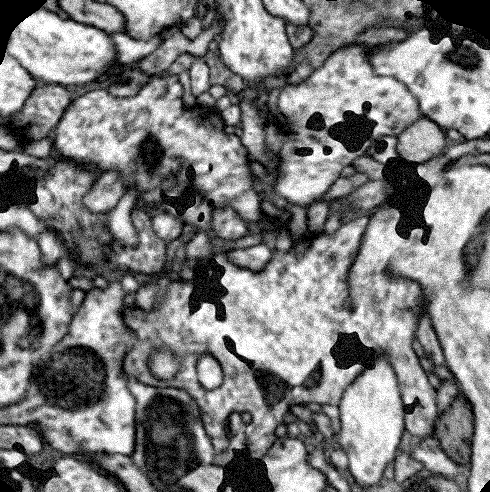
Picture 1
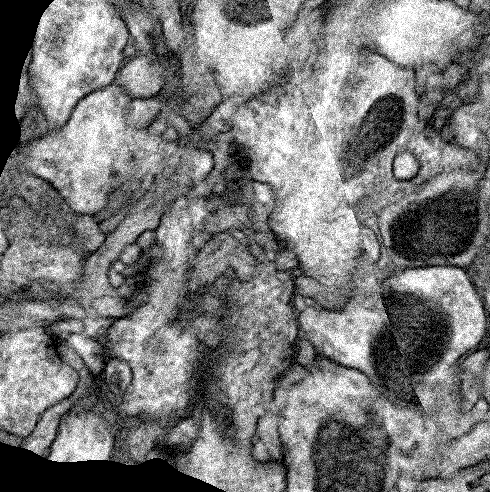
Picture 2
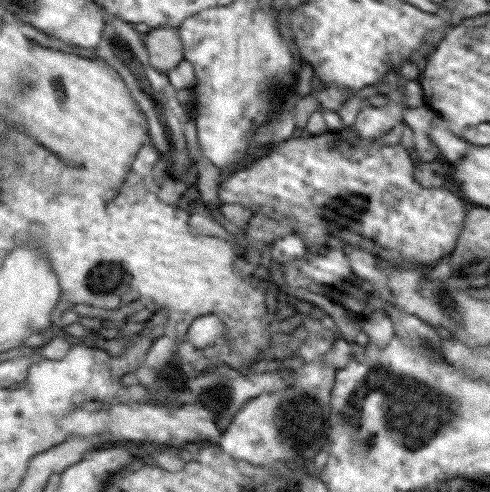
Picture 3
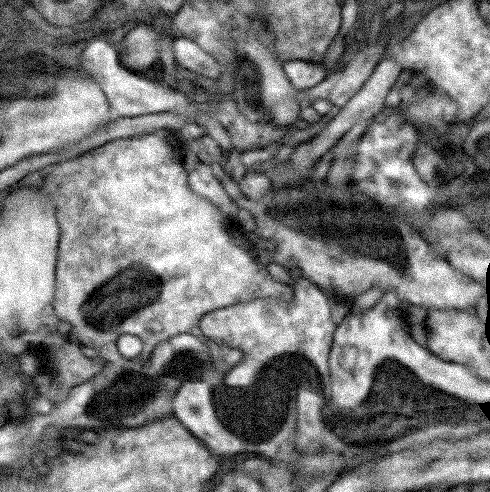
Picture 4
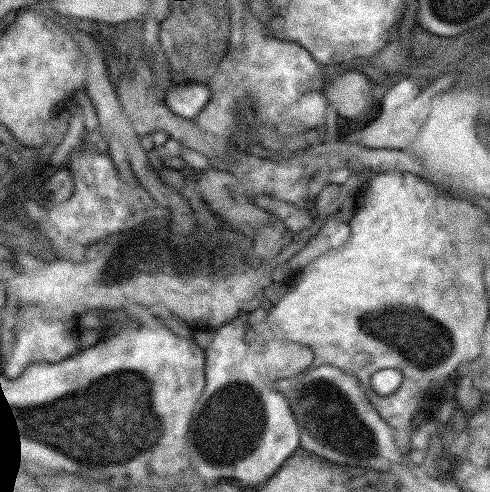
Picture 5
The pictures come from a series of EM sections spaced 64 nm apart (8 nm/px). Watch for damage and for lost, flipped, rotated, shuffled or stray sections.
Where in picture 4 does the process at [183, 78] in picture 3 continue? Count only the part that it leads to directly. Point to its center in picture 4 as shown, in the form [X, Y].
[198, 61]

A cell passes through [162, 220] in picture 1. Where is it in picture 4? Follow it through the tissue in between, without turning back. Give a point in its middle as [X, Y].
[255, 185]

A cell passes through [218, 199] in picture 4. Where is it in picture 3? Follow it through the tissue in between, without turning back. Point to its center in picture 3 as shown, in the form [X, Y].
[198, 225]

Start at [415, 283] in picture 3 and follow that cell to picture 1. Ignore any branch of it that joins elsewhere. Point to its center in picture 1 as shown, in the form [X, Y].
[54, 191]

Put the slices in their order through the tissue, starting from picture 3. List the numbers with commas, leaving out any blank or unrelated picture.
3, 1, 2, 5, 4

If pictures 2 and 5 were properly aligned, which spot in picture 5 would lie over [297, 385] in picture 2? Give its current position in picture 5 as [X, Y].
[174, 338]

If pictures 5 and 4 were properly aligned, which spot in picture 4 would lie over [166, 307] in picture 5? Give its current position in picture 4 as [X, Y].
[369, 289]

